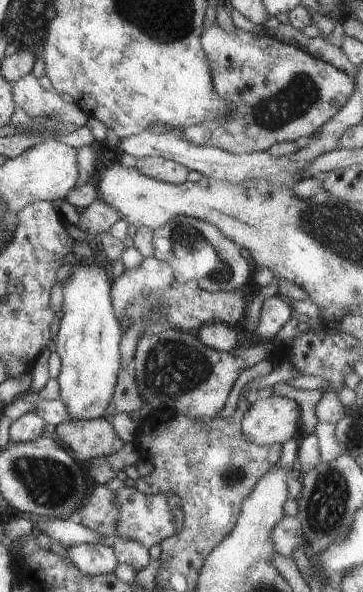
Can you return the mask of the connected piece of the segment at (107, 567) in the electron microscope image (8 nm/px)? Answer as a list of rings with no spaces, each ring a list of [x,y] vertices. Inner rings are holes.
[[[89,543],[82,545],[75,545],[74,547],[66,549],[71,555],[71,562],[86,575],[104,575],[115,572],[117,568],[118,560],[112,547],[108,547],[106,544],[101,543]]]

